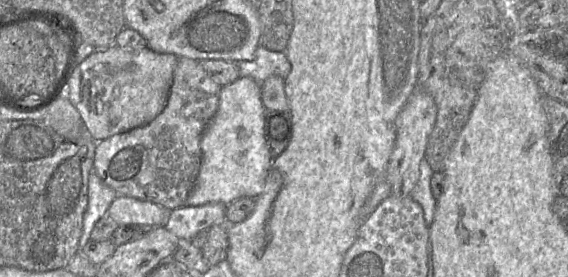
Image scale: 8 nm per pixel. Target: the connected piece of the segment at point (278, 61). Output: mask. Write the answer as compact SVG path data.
M260 45L254 59L234 63L238 65L240 77L251 77L260 86L270 76L285 79L291 71L291 64L285 52L271 51Z

